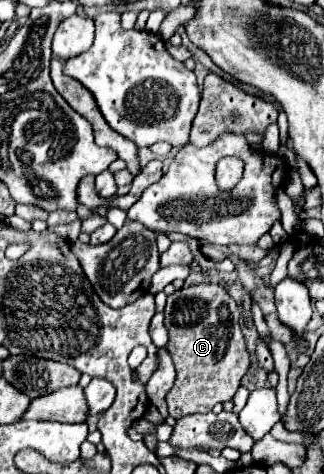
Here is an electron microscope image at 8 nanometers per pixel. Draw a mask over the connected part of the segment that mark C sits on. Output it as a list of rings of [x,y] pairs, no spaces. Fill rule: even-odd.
[[[200,283],[174,291],[164,309],[168,353],[176,363],[176,381],[166,395],[168,413],[180,419],[188,413],[208,413],[216,403],[230,401],[250,367],[248,351],[238,323],[240,311],[224,287]]]

